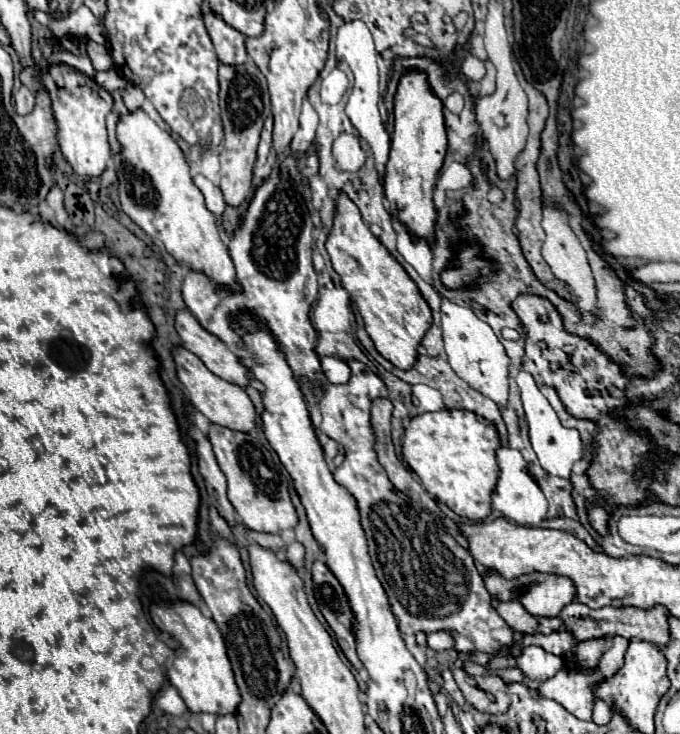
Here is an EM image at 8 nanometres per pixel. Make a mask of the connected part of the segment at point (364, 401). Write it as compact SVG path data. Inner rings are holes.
M352 359L352 361L348 361L348 365L352 369L350 383L326 385L322 389L318 405L320 405L324 419L322 419L320 429L346 449L344 463L334 469L334 477L336 477L336 483L340 483L344 489L348 489L348 493L352 493L352 497L356 497L356 503L360 509L360 523L362 523L362 529L368 539L370 559L372 559L376 577L380 579L380 583L384 585L384 589L388 593L390 607L398 619L400 631L404 635L416 635L418 631L424 631L424 633L432 633L432 631L440 631L440 629L448 631L454 637L456 651L474 651L476 649L476 651L492 653L504 645L509 645L513 642L513 631L490 607L492 597L486 591L482 579L476 577L480 573L474 565L472 555L466 549L462 549L450 533L444 531L444 525L436 517L432 517L428 511L424 511L420 507L414 507L408 499L404 499L404 495L400 495L394 489L384 467L378 461L378 455L374 449L376 433L370 423L370 405L372 405L374 395L386 397L386 385L380 381L380 377L376 377L360 361Z

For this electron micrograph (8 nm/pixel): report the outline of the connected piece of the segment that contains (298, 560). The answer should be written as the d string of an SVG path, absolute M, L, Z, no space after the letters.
M290 543L288 545L288 549L286 549L286 561L288 561L288 565L292 565L292 569L296 569L296 573L300 573L302 571L302 567L304 567L304 547L302 547L302 543Z

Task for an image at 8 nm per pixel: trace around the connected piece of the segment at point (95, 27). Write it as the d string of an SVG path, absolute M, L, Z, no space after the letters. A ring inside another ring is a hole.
M84 5L78 7L76 11L72 11L68 17L64 17L64 21L58 19L58 17L52 17L52 15L44 13L44 11L38 11L38 9L34 9L30 13L38 23L50 27L52 35L56 35L58 39L62 35L88 37L88 39L92 39L96 43L104 43L108 47L108 37L106 37L106 31L102 27L102 21L98 17L94 17L92 11L88 7L84 7Z

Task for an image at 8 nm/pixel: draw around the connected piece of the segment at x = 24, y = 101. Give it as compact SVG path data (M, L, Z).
M20 87L16 93L14 93L14 105L16 105L16 113L18 115L28 115L32 109L34 109L34 93L30 87Z

